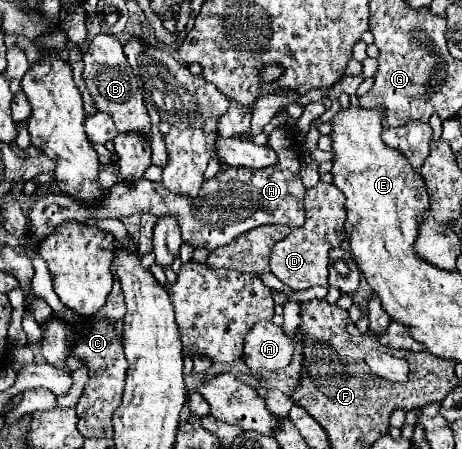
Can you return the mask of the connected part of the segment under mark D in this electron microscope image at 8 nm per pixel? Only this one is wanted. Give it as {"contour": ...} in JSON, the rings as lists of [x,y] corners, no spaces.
{"contour":[[[320,182],[318,186],[306,190],[304,208],[306,208],[304,226],[292,230],[290,236],[280,240],[280,244],[276,244],[270,254],[270,272],[284,284],[288,284],[292,290],[306,290],[314,284],[328,286],[328,252],[330,248],[340,246],[342,240],[346,238],[344,196],[334,184]]]}

